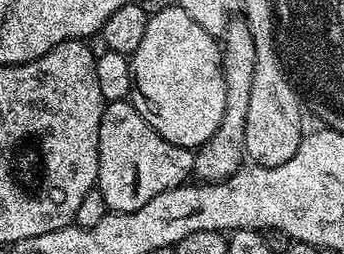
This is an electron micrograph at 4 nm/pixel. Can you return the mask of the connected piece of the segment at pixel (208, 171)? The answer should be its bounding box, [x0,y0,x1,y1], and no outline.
[192,19,256,183]

